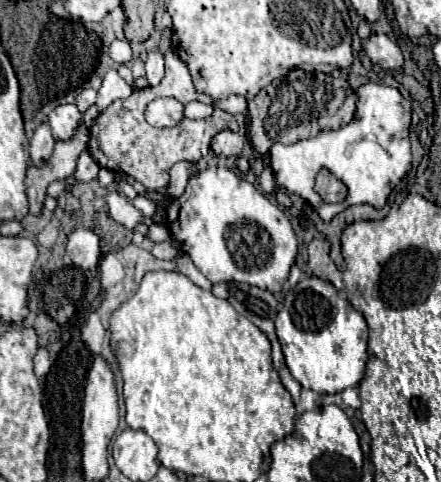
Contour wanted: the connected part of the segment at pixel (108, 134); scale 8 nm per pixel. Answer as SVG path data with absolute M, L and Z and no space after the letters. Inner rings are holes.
M171 50L165 54L165 78L161 80L159 86L147 86L147 88L137 88L133 94L125 100L115 100L109 104L99 116L93 120L89 128L89 152L95 158L95 162L101 168L107 168L111 172L123 172L137 182L141 182L147 190L161 192L167 186L169 180L169 168L181 160L197 164L201 160L201 142L207 136L215 136L217 132L231 128L239 130L235 116L223 112L221 108L215 108L213 116L207 120L189 120L181 118L175 126L171 128L155 128L151 126L143 112L145 106L155 100L155 98L177 98L181 104L189 104L191 100L199 98L199 92L195 90L189 70L181 58Z

